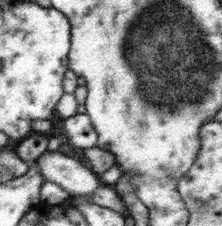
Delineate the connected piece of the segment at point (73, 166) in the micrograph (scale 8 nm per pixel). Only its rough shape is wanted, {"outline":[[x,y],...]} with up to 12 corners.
{"outline":[[58,150],[38,159],[42,177],[76,197],[92,197],[101,178]]}

